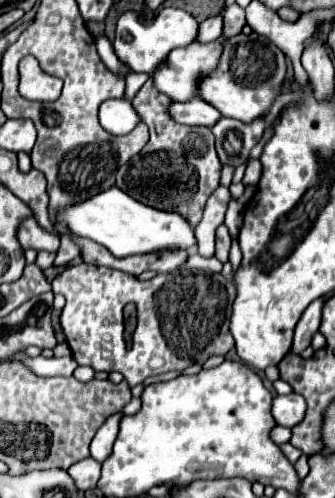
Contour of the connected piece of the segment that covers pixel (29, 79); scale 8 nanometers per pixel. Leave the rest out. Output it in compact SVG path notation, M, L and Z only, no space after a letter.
M26 56L20 62L20 82L18 90L24 98L40 102L53 102L60 96L62 80L46 76L38 66L36 58Z

